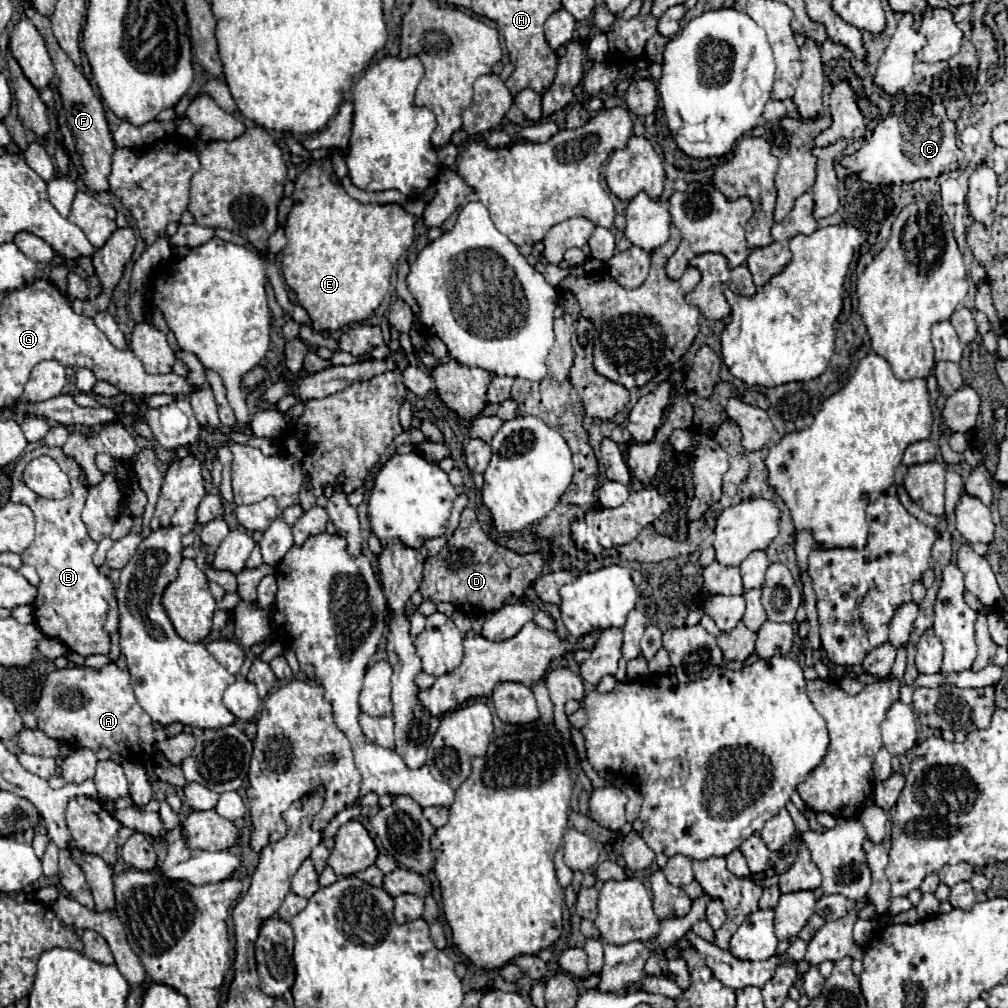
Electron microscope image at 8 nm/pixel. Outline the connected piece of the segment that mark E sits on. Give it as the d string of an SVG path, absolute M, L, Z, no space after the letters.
M330 159L314 161L302 171L294 181L294 207L284 227L288 245L282 251L282 273L286 285L296 293L298 305L308 311L314 331L338 331L348 323L366 321L388 293L394 263L414 241L414 217L410 213L400 205L362 205L348 197L340 185L332 183L330 173Z

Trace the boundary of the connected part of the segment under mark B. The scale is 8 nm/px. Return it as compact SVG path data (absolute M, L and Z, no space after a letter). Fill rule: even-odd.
M38 447L32 453L26 453L12 471L12 491L10 501L24 503L32 509L36 517L36 537L34 543L22 553L22 561L32 565L40 575L38 595L34 601L34 623L42 631L42 635L62 641L70 651L90 657L90 655L108 655L110 637L104 633L102 625L108 615L108 607L112 601L114 585L108 575L102 575L100 569L92 563L92 555L96 551L96 543L88 537L86 527L80 519L80 511L86 501L88 489L78 481L80 465L70 461L62 449L58 447ZM38 455L50 455L62 471L70 477L72 495L62 501L42 499L34 491L30 491L22 481L24 467L36 459Z

